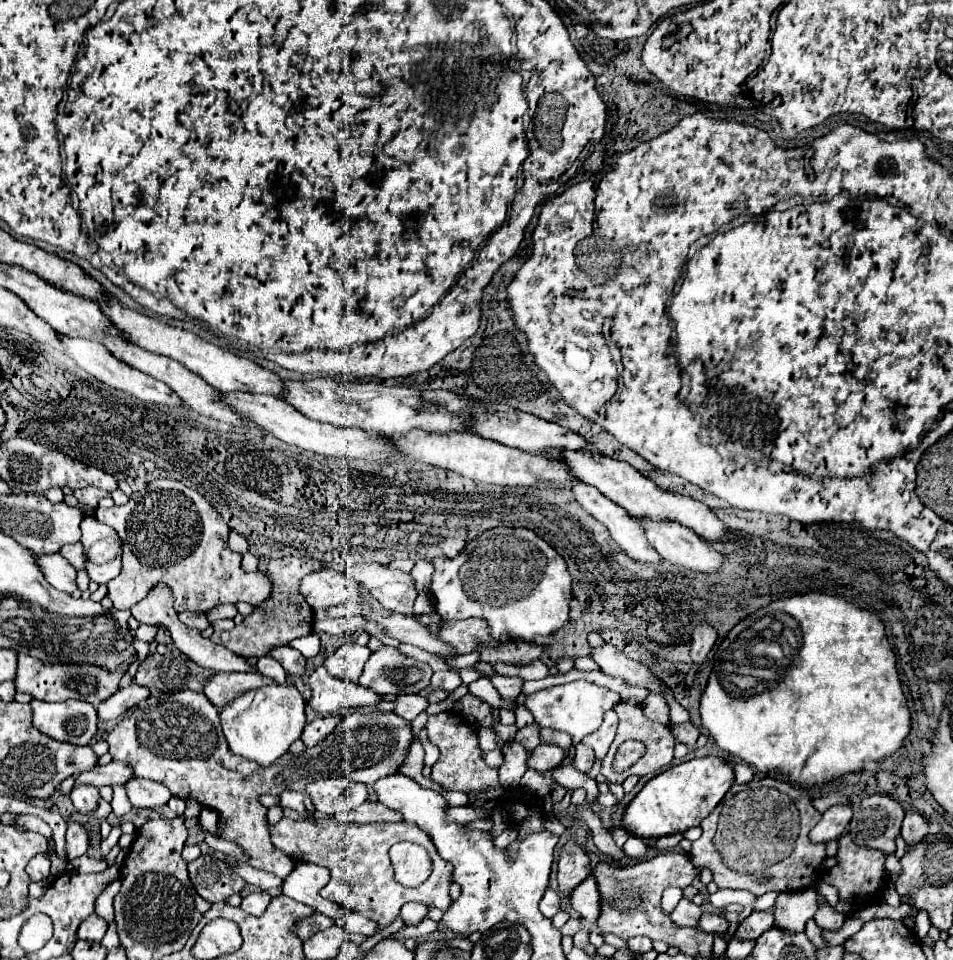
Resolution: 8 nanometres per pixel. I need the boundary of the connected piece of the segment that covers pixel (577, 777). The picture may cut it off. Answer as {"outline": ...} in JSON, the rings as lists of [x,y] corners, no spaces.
{"outline":[[[567,765],[567,767],[557,767],[555,769],[555,773],[553,773],[553,777],[555,777],[555,781],[559,783],[559,785],[563,785],[563,787],[585,787],[587,789],[587,795],[589,797],[597,797],[597,781],[593,779],[587,779],[585,775],[581,775],[579,771],[575,771],[571,765]]]}

